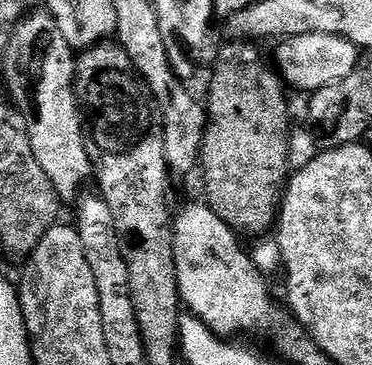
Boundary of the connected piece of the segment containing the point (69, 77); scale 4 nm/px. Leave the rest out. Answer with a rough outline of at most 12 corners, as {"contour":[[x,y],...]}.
{"contour":[[52,36],[27,135],[56,194],[74,203],[93,167],[77,58]]}

